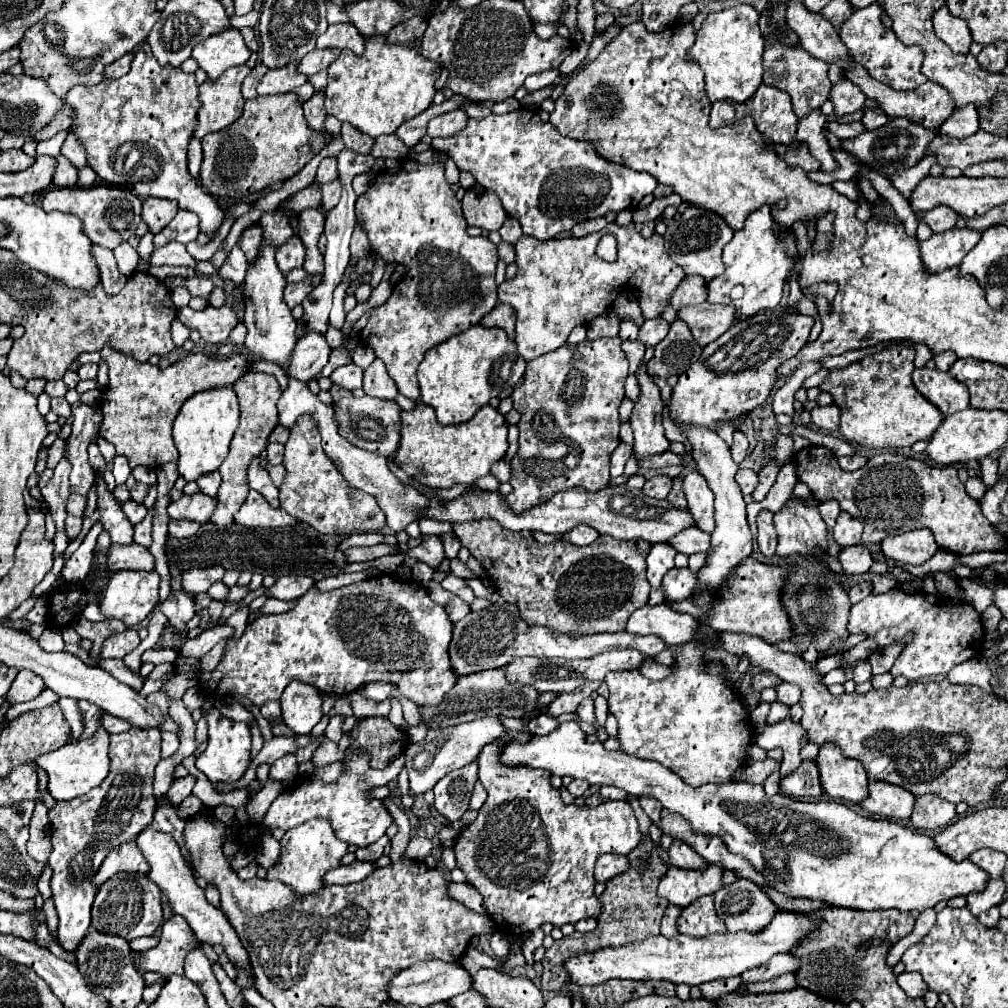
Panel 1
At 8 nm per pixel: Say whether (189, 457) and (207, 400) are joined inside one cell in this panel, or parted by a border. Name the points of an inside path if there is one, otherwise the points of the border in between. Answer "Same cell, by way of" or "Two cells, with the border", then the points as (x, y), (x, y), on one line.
Same cell, by way of (191, 429)

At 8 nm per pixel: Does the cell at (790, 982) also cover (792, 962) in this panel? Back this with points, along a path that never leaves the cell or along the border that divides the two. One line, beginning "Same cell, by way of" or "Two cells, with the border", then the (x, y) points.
Two cells, with the border (744, 983), (766, 982), (770, 979), (778, 977), (778, 975), (783, 975), (789, 972), (794, 973)

